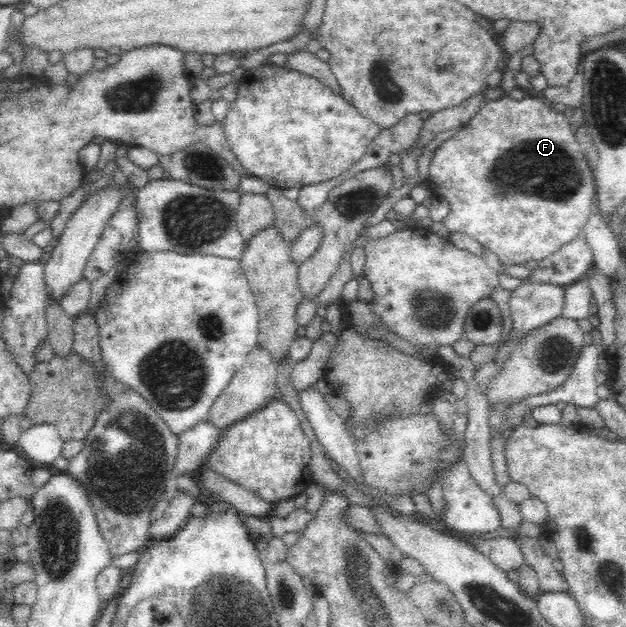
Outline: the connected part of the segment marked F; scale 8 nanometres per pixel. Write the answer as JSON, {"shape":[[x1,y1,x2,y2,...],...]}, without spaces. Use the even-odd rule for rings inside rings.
{"shape":[[504,96,495,100,486,100,468,123,458,128,457,132,452,131,450,138,434,150,429,164,429,174,425,182,426,187,433,195,448,201,449,212,443,219,443,223,449,232,461,232,462,234,470,235,470,238,473,238,484,248,488,248,492,254,495,254,501,264,509,266,512,264,524,264,527,260,536,260,538,262,554,254,559,248,583,234,584,225,590,216,591,200,594,197,593,194,596,188,594,173,589,169,589,166,590,162,581,152,580,142,577,141,575,134,572,133,568,118,564,113,556,112,542,98,528,96,512,100,510,97]]}

